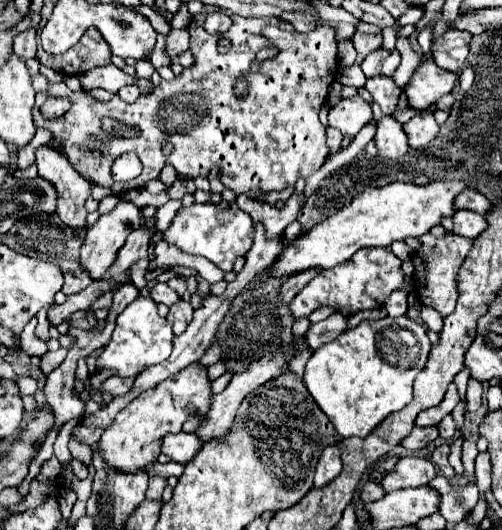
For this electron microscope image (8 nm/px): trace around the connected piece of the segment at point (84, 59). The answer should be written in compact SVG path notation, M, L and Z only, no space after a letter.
M88 29L72 49L70 49L70 59L68 63L52 63L56 61L50 53L44 53L38 49L38 61L58 73L64 75L74 75L74 73L86 73L94 67L102 67L112 63L112 51L108 49L106 41L100 37L98 29Z

